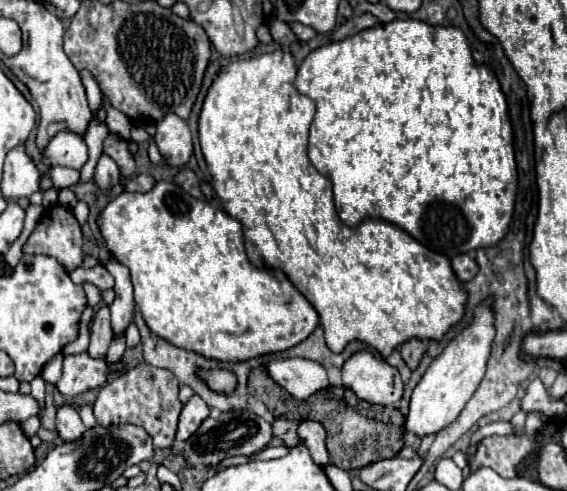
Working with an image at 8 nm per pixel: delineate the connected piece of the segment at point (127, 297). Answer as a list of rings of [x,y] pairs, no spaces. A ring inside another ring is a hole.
[[[115,258],[109,260],[107,270],[115,278],[115,294],[117,294],[115,302],[109,306],[109,310],[111,310],[111,328],[113,328],[115,336],[121,336],[121,334],[125,334],[127,326],[131,324],[133,310],[135,310],[133,286],[131,286],[129,270],[123,264],[119,264]]]

